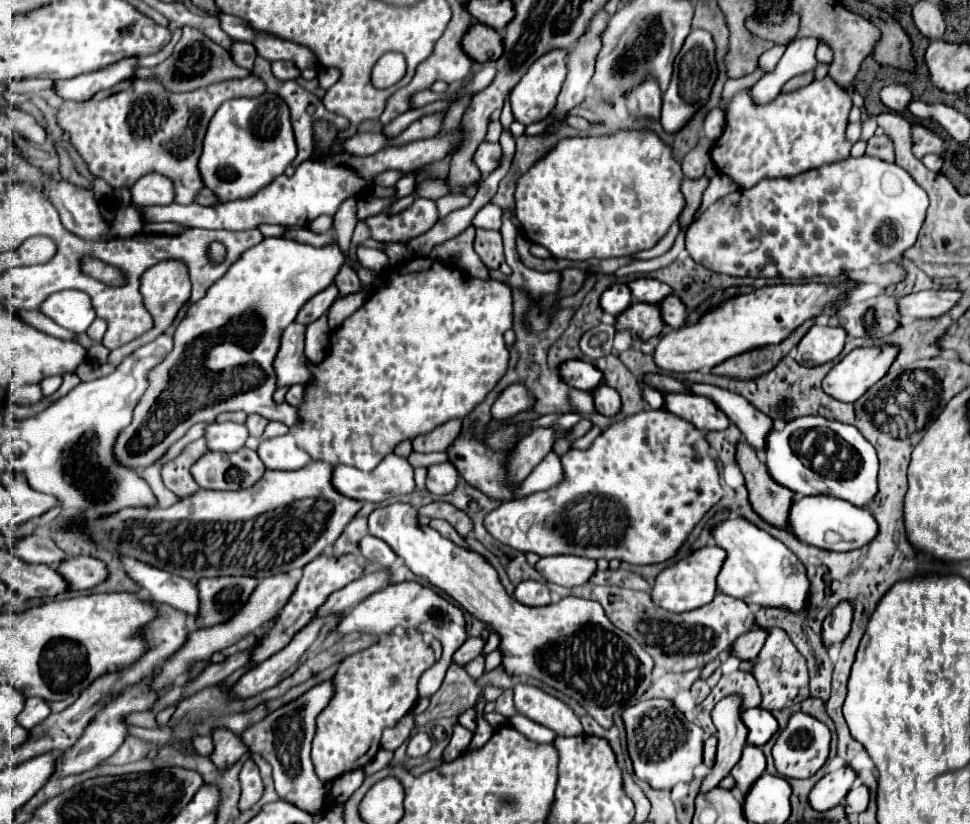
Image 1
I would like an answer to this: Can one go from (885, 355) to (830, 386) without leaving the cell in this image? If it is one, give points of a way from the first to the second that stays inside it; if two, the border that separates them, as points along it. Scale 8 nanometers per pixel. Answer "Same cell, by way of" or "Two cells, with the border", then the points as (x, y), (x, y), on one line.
Same cell, by way of (831, 388)

